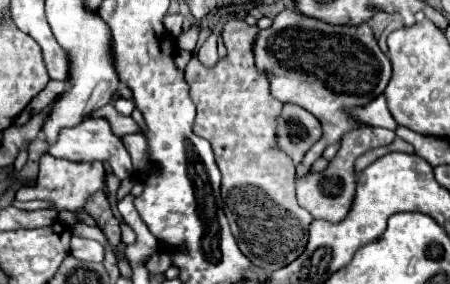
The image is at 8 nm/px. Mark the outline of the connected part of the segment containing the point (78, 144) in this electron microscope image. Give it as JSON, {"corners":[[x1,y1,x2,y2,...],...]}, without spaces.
{"corners":[[89,118,89,122,83,122,81,126,61,130,59,140,49,148,49,154,71,162,107,162,113,168,115,176,119,176,121,180,133,176,131,156,127,154,121,138,113,134,111,124,105,118]]}

